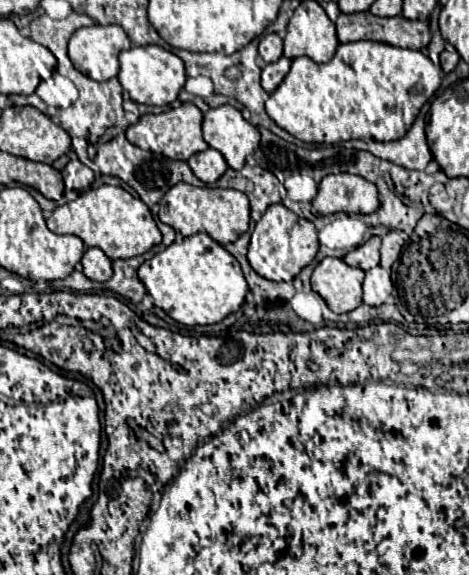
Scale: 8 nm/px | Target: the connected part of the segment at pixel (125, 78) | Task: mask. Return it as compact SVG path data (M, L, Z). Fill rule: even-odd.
M131 46L129 50L119 54L119 64L121 70L117 78L123 90L131 96L131 100L139 104L151 104L151 106L171 104L177 100L177 94L187 80L183 60L161 46Z

